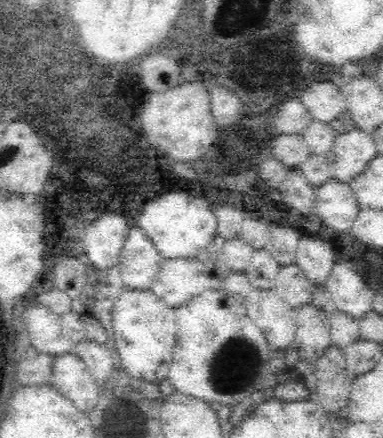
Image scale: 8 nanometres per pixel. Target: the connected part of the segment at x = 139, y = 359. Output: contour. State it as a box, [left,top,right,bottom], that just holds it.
[111,290,175,385]

